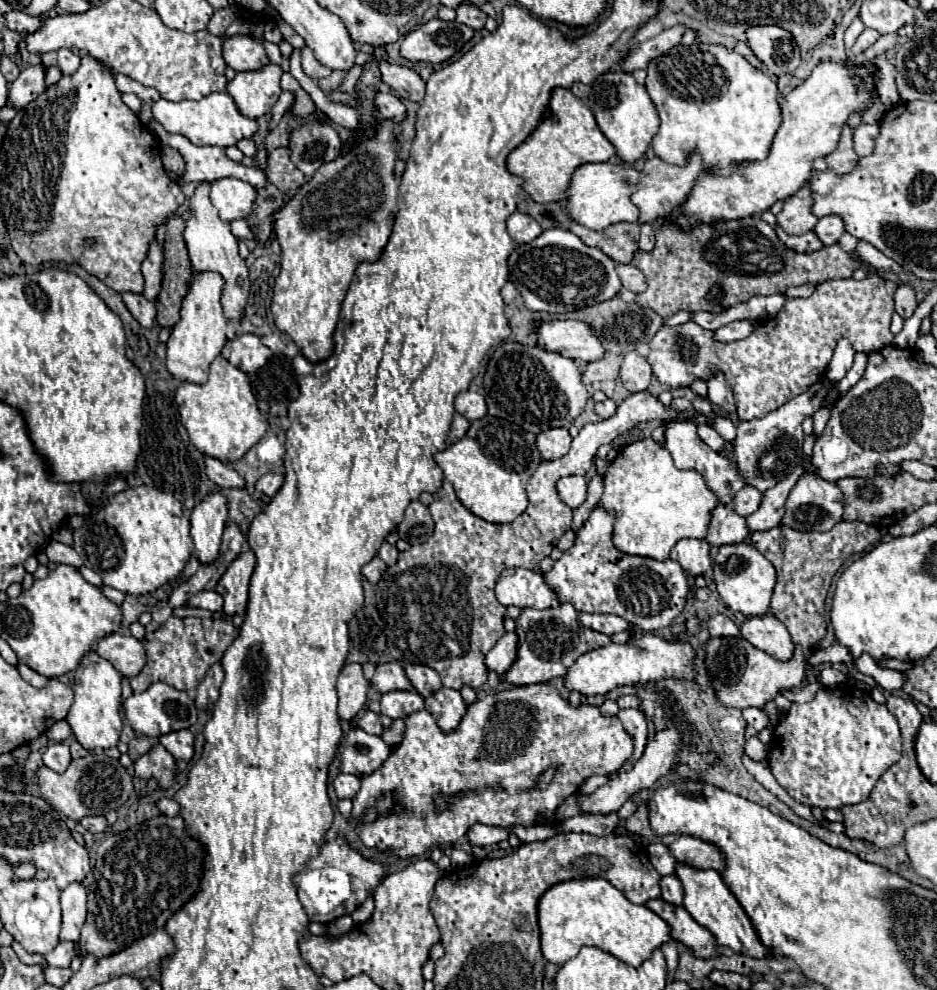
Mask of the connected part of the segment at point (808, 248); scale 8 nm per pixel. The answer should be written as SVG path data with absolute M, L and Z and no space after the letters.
M775 226L775 232L781 238L781 242L795 252L813 252L813 250L823 248L821 240L813 232L807 232L807 234L801 234L801 236L791 236L781 226Z

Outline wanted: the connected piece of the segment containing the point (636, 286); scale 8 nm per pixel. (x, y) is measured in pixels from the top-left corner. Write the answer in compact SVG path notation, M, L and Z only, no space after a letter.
M617 264L617 274L619 274L621 282L623 282L623 288L627 288L627 290L631 290L635 294L647 290L645 276L635 266L631 266L631 264Z

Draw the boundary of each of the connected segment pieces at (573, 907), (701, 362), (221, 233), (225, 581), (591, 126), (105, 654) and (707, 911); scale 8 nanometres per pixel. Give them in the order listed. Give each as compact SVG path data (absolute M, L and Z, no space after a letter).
M581 878L553 884L539 898L537 918L543 958L557 966L575 958L581 946L597 946L637 968L655 948L671 938L665 920L647 906L629 902L621 890L603 878Z
M869 274L865 280L827 280L821 286L815 288L815 292L809 298L787 298L781 314L777 318L771 318L763 324L759 324L749 338L735 340L735 342L717 342L713 340L713 332L701 330L701 326L693 326L693 322L681 324L681 326L663 326L649 342L649 364L653 368L653 374L659 378L659 382L669 384L673 388L677 386L689 386L695 378L707 380L713 372L723 372L727 376L727 382L731 384L735 406L739 412L739 420L755 420L763 418L769 412L777 410L781 404L785 404L793 394L801 394L801 390L807 390L817 378L825 374L827 364L831 362L831 354L835 350L835 344L839 338L849 338L855 352L869 352L869 350L881 350L893 342L893 334L889 332L891 314L893 314L893 292L895 282L883 280L877 274Z
M201 182L195 188L195 194L189 198L191 218L185 222L183 238L185 238L187 250L189 250L193 270L213 270L225 278L225 292L221 296L221 304L223 304L225 316L231 320L231 318L237 318L243 314L243 308L245 308L245 302L249 296L249 270L245 266L245 260L237 252L237 238L231 234L229 222L223 222L219 218L217 210L213 208L213 204L209 200L209 190L211 190L211 184Z
M253 550L241 552L225 570L221 580L217 582L215 592L223 596L223 612L227 616L245 614L247 608L247 594L249 594L249 580L255 570L255 554Z
M555 88L549 102L549 116L537 126L537 130L507 158L511 174L521 176L523 190L535 202L561 202L569 188L573 172L587 162L607 162L615 156L615 146L599 130L595 116L587 104L577 98L569 88Z
M119 632L101 638L95 652L101 658L109 660L115 666L115 670L125 678L135 678L145 666L143 644L137 638Z
M677 862L675 874L681 880L683 890L685 890L685 898L683 898L685 910L693 916L693 920L697 924L705 926L715 936L719 946L725 946L725 948L729 948L733 952L753 956L753 958L761 958L761 956L767 954L767 948L761 944L753 924L749 922L749 916L745 914L745 910L741 908L737 898L733 898L731 890L727 888L727 884L725 884L725 880L721 878L719 872L699 870L699 868L693 868L689 864Z

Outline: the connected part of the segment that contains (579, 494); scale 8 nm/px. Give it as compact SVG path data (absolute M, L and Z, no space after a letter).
M567 476L557 482L557 492L569 508L579 508L587 498L587 482L583 476Z

